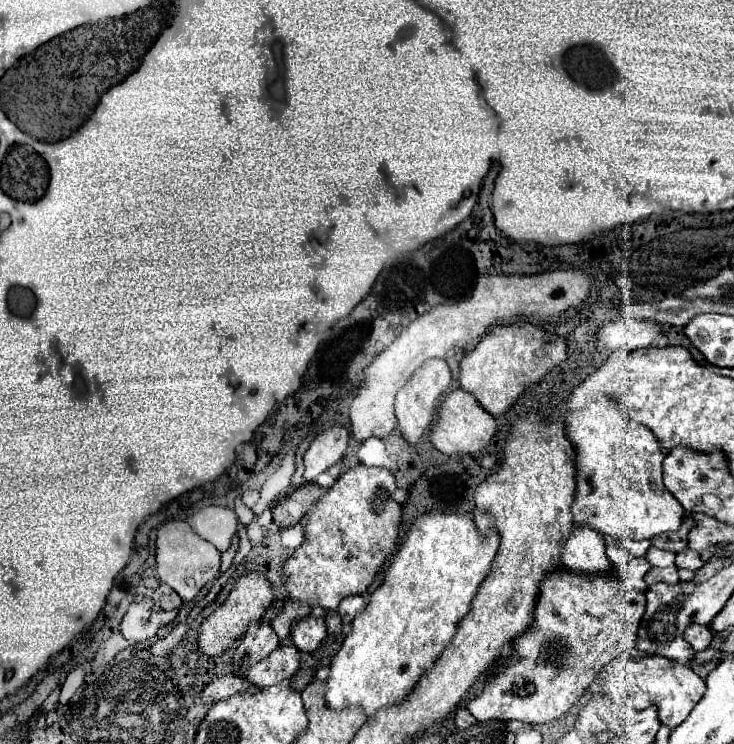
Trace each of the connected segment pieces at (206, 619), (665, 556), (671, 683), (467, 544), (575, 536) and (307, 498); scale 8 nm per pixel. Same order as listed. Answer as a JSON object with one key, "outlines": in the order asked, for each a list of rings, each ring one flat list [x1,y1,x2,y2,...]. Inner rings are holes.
{"outlines":[[[249,572,245,576,233,576,227,580,225,588,219,588,215,596,205,596,201,602,193,606,187,620,195,620,199,624,199,650,205,656,217,656,229,650,249,628,251,622,261,620,263,612,273,602,273,590,267,578,261,572]],[[651,546,651,548,647,550,645,558,649,560,651,566,659,566,659,568,663,568,663,566,673,566,673,564,675,564,675,554,673,554,673,552,659,550,659,548,655,548,655,546]],[[643,656,639,660,627,660,621,670,621,684,627,686,627,698,631,708,643,710,647,706,657,706,657,716,661,724,677,728,693,710,693,706,705,696,705,682,689,668,671,664,669,660,659,660,659,656]],[[447,510,429,512,423,518,417,518,417,522,407,532,401,548,397,550,391,566,387,568,383,584,371,594,365,612,355,616,351,632,343,640,341,650,331,660,331,672,326,680,321,681,327,684,327,706,337,710,359,706,367,716,373,716,385,706,403,702,417,686,421,676,427,674,437,662,443,648,453,640,461,618,471,608,471,600,475,598,479,584,491,570,497,548,499,536,495,536,495,532,483,536,475,528,471,514]],[[573,528,569,540,563,546,563,564,567,570,579,574,609,572,607,568,611,568,611,564,605,556,603,536,591,528]],[[315,482,299,486,297,490,293,490,287,498,283,498,273,508,273,522,279,528,291,528,291,526,295,526,309,512,309,508,319,500,319,496,323,492,325,490,319,484,315,484]]]}

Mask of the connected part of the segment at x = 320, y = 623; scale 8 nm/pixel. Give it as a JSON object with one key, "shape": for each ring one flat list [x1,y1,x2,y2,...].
{"shape":[[307,616,305,620,297,622,291,632,291,640,303,652,313,652,325,636,327,636,325,618,315,618,315,616]]}

